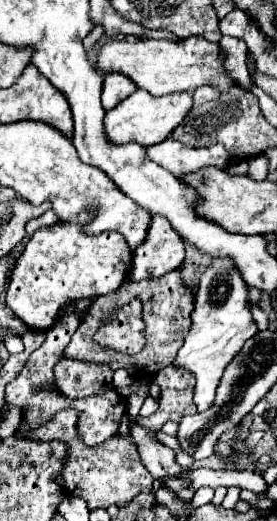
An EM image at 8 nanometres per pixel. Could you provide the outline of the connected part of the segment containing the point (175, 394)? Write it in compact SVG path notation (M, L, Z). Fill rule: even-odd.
M168 365L154 376L153 382L159 385L161 391L160 406L152 417L140 419L140 425L144 429L156 431L170 419L176 421L182 419L186 413L194 413L194 375L182 367Z

